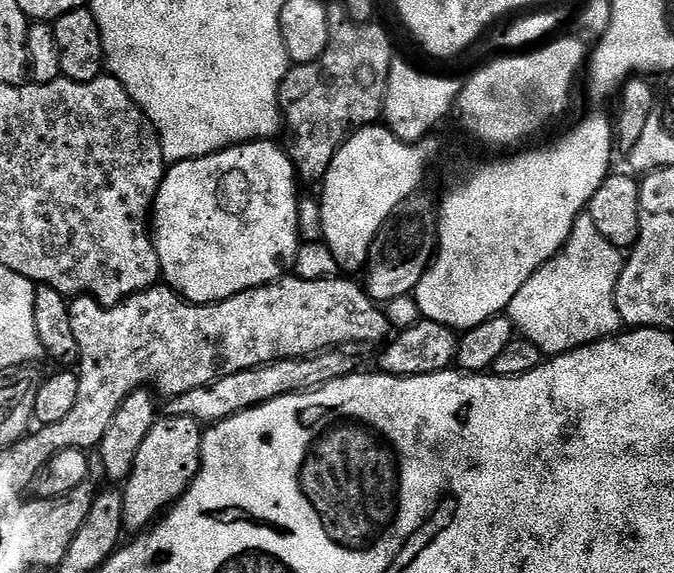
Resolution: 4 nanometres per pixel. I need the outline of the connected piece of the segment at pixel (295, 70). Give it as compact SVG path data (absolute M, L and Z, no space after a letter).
M347 3L328 4L330 38L328 49L309 64L297 64L289 67L286 78L280 87L280 115L283 127L288 128L288 140L292 143L290 155L296 166L299 179L323 181L328 172L334 154L348 141L353 132L360 128L375 125L384 115L384 99L388 75L394 61L392 40L388 32L377 22L358 23L348 12Z

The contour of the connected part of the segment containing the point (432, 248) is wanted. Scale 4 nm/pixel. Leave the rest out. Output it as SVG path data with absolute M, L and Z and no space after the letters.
M425 194L410 196L402 201L392 217L381 226L370 246L366 273L366 291L373 300L400 300L415 293L420 280L429 270L438 247L438 204Z

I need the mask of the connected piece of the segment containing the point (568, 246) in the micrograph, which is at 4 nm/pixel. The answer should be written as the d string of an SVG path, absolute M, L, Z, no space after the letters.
M582 214L574 222L570 238L563 248L530 277L508 303L506 314L512 320L513 329L523 339L534 342L534 346L538 346L538 350L542 350L548 358L617 335L621 331L622 321L616 309L616 287L618 278L624 272L624 262L621 249L602 238L598 226L594 226L594 218Z

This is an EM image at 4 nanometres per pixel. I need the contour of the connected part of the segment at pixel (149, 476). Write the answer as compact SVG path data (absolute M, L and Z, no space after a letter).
M164 416L157 419L150 434L146 434L146 442L142 442L138 450L132 472L122 484L124 527L129 533L136 534L147 529L161 513L171 509L196 481L196 476L200 473L203 441L204 432L199 420L185 416Z

